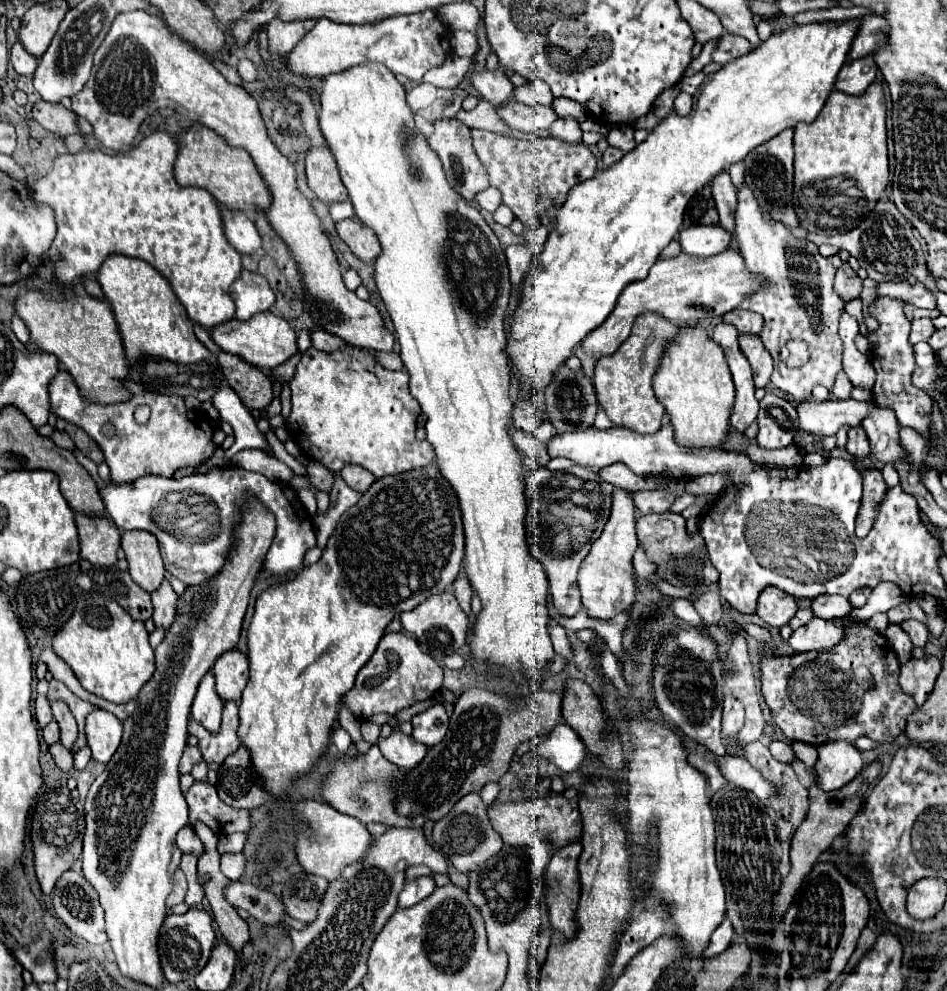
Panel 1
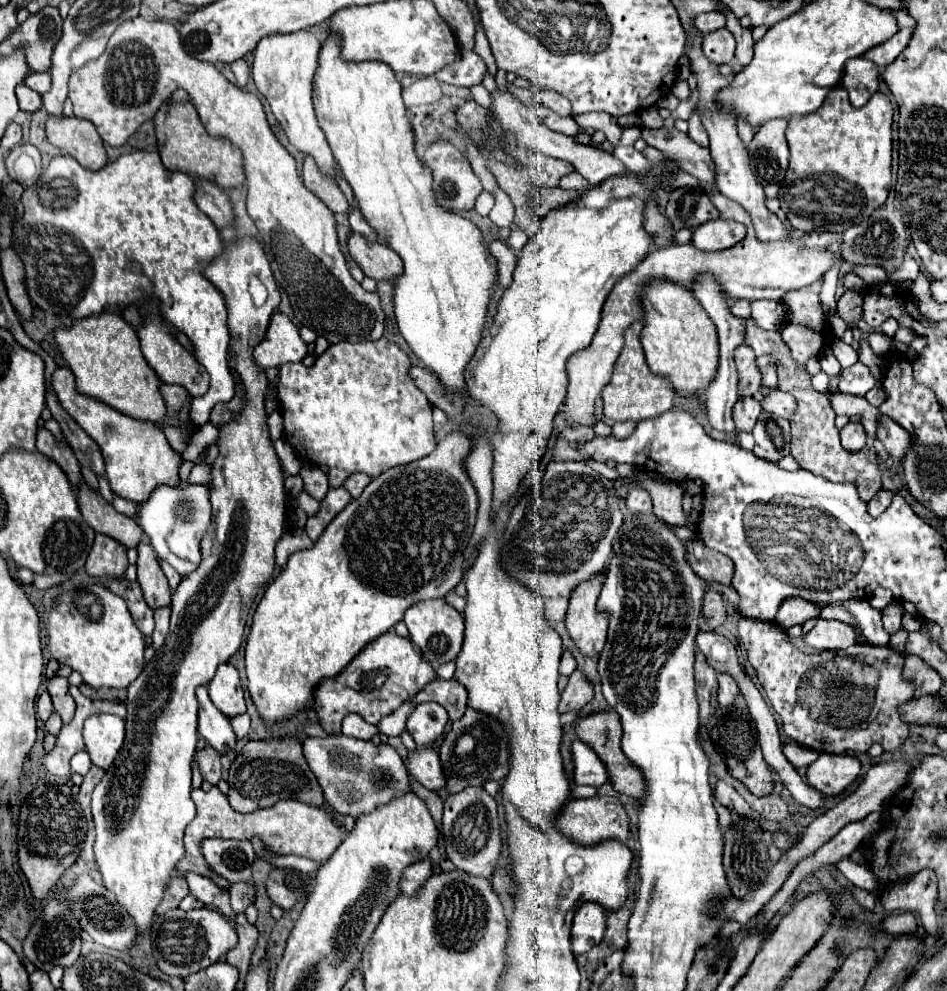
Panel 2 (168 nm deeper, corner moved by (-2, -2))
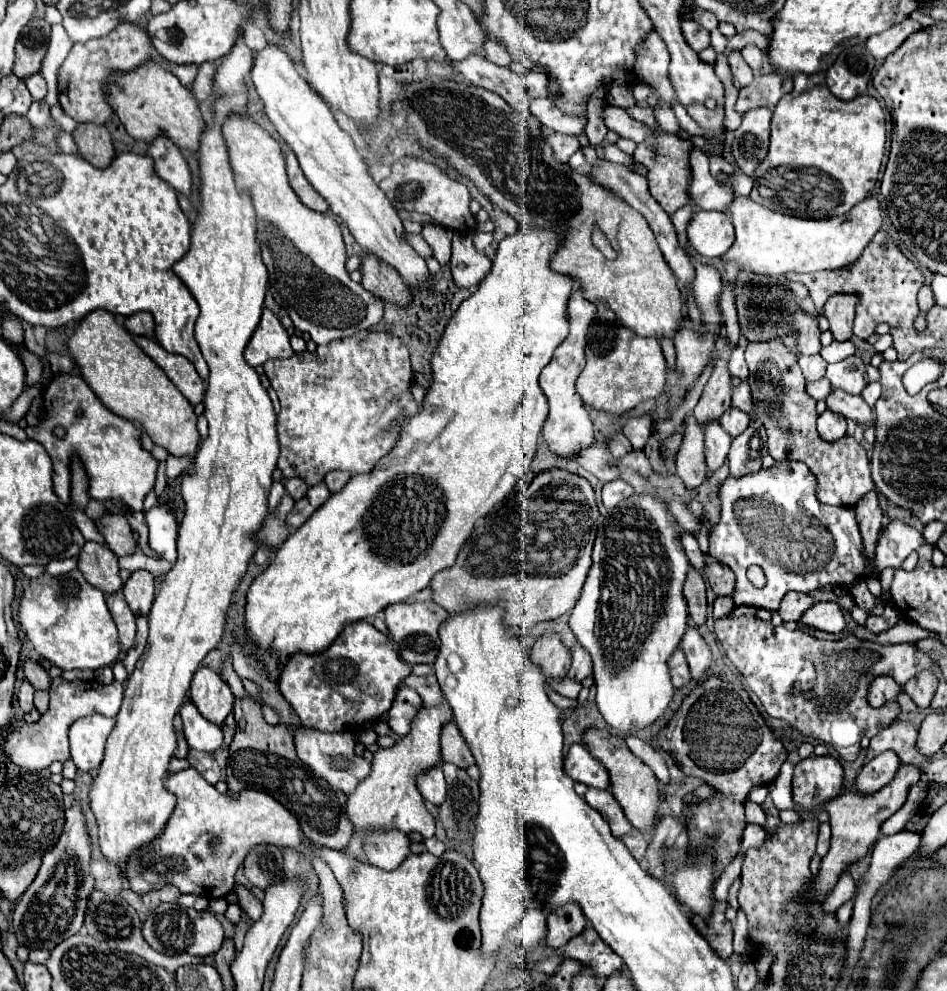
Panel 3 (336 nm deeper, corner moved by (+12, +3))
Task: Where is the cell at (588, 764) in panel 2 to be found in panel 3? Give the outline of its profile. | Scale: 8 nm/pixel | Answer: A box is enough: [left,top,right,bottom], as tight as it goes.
[564,744,610,790]

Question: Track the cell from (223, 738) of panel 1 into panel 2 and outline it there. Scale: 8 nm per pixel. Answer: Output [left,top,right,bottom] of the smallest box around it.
[230,713,250,739]

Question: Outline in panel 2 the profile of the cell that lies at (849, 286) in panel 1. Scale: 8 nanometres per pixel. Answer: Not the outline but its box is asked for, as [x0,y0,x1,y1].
[838,291,862,329]

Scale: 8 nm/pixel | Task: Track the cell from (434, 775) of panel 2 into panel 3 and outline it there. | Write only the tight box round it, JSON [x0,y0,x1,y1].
[418,766,446,806]

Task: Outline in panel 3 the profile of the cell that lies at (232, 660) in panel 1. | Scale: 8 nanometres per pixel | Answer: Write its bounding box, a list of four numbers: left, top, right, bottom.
[190,666,234,726]

